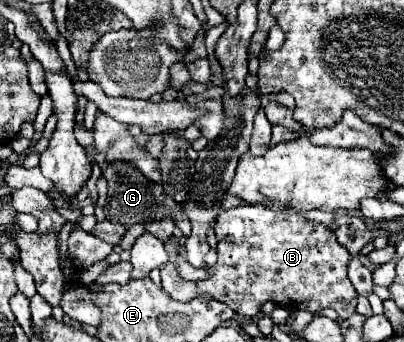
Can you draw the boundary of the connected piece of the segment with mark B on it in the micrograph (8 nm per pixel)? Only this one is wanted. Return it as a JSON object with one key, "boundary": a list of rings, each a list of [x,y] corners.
{"boundary":[[[258,202],[258,204],[240,204],[232,210],[224,210],[216,220],[216,234],[218,234],[218,262],[210,268],[210,278],[204,282],[186,282],[178,274],[177,247],[179,240],[170,237],[164,242],[170,260],[160,268],[162,274],[162,288],[174,298],[174,300],[192,300],[198,294],[212,294],[216,300],[228,304],[236,314],[254,318],[258,316],[258,308],[272,300],[274,304],[280,304],[288,310],[308,310],[312,314],[318,312],[318,308],[334,308],[342,320],[350,318],[356,308],[356,290],[352,282],[346,276],[346,268],[350,262],[350,254],[344,246],[336,242],[336,236],[322,226],[320,222],[308,220],[304,212],[296,212],[292,208],[280,208],[272,210],[270,206]]]}

